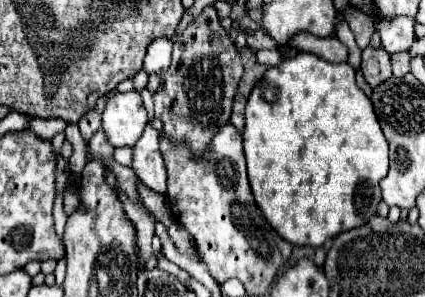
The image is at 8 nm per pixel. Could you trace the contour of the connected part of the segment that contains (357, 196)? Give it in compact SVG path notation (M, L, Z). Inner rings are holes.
M299 52L295 58L283 60L279 66L273 66L265 72L261 82L253 88L247 108L245 108L245 132L243 132L243 144L245 144L245 158L247 158L247 172L249 172L249 182L251 190L255 196L257 206L263 210L263 214L269 218L269 224L293 246L311 246L319 248L327 238L335 238L337 234L363 226L371 216L377 212L377 204L381 202L381 190L379 190L379 180L387 174L389 170L389 154L387 154L387 140L381 132L381 126L375 118L375 110L371 106L371 100L365 96L363 90L355 84L355 70L351 64L341 62L341 64L329 64L315 54L309 52Z

